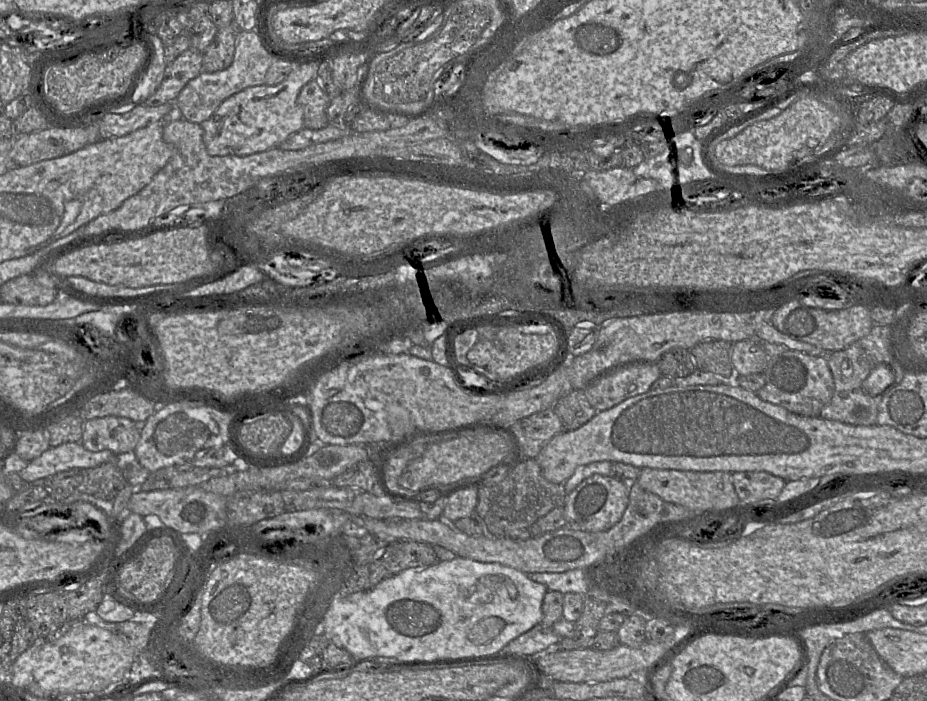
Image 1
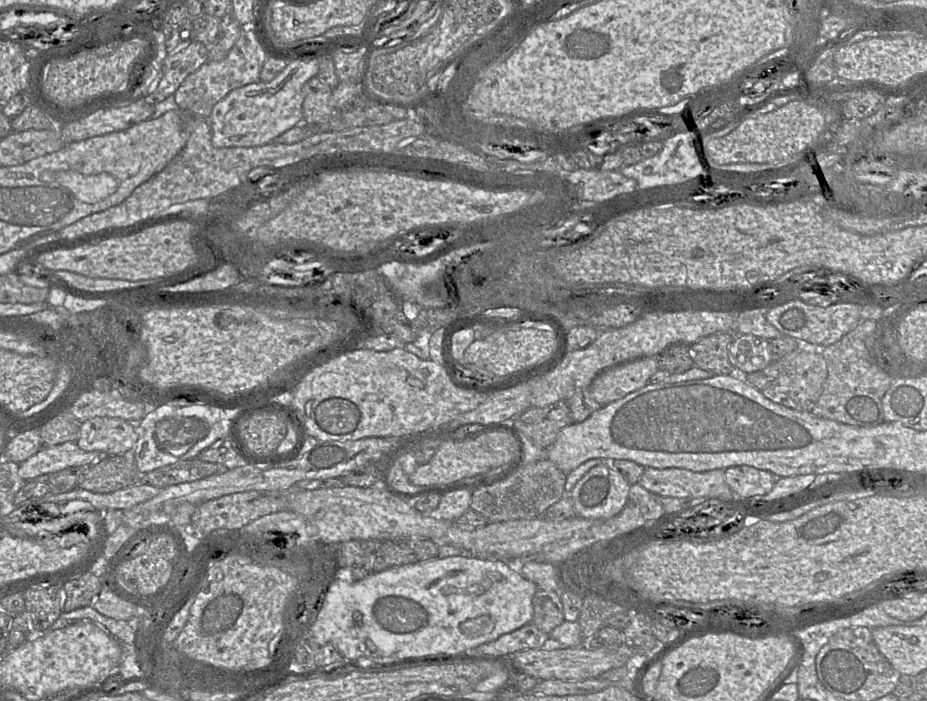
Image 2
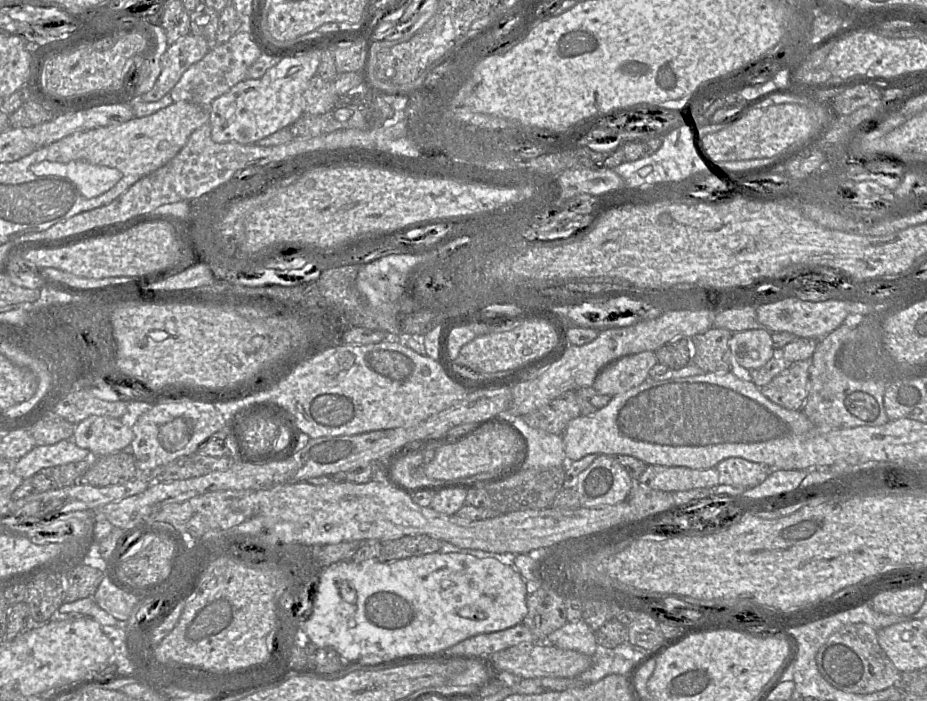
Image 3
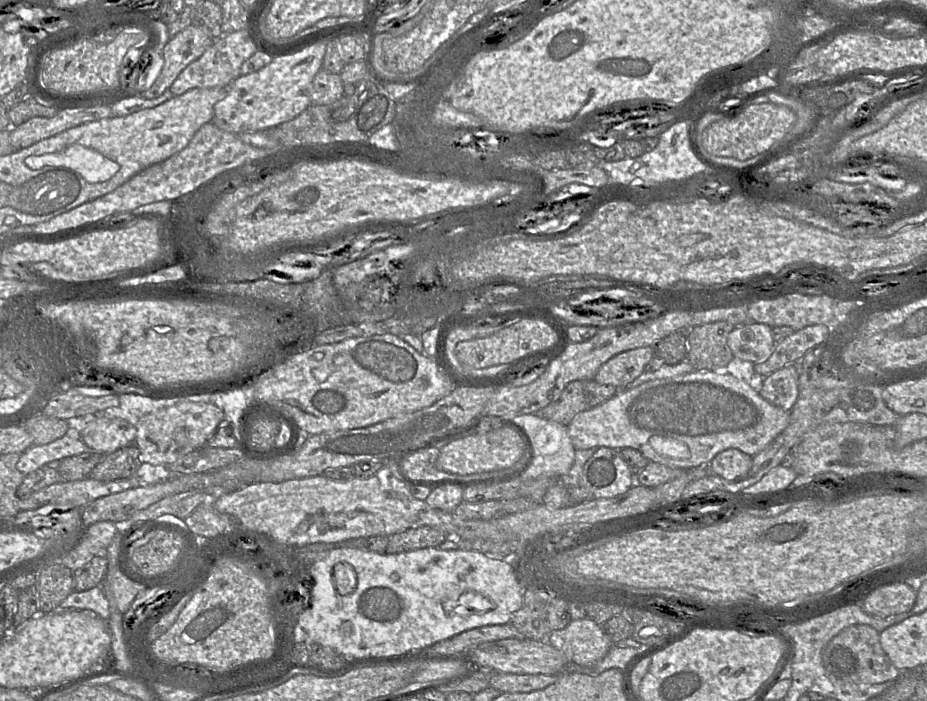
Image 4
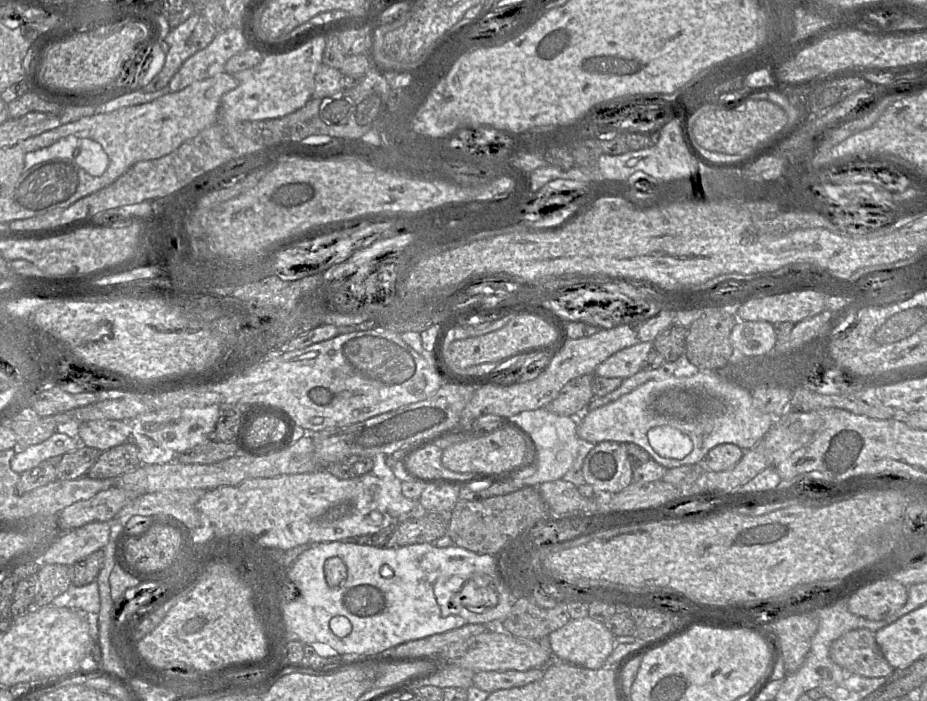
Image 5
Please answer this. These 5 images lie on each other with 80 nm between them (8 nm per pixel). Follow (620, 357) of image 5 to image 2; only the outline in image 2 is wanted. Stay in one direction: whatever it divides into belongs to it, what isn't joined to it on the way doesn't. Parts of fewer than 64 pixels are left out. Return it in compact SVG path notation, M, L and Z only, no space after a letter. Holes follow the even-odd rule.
M655 357L637 358L602 371L592 382L589 389L592 398L600 405L607 405L624 398L626 395L645 387L651 376L659 370Z

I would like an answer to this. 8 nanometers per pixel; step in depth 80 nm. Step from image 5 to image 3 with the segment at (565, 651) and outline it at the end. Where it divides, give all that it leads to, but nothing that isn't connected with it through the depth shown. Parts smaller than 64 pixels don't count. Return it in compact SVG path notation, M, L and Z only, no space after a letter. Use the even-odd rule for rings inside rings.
M583 619L567 622L564 626L549 634L545 639L538 640L546 640L547 643L552 643L559 648L575 650L588 656L593 656L598 650L596 632Z

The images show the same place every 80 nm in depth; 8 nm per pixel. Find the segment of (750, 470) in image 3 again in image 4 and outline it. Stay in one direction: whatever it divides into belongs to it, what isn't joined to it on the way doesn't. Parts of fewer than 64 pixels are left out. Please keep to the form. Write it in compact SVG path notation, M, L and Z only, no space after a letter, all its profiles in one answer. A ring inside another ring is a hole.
M726 449L718 453L709 463L708 471L733 481L744 478L752 467L752 457L738 449Z

